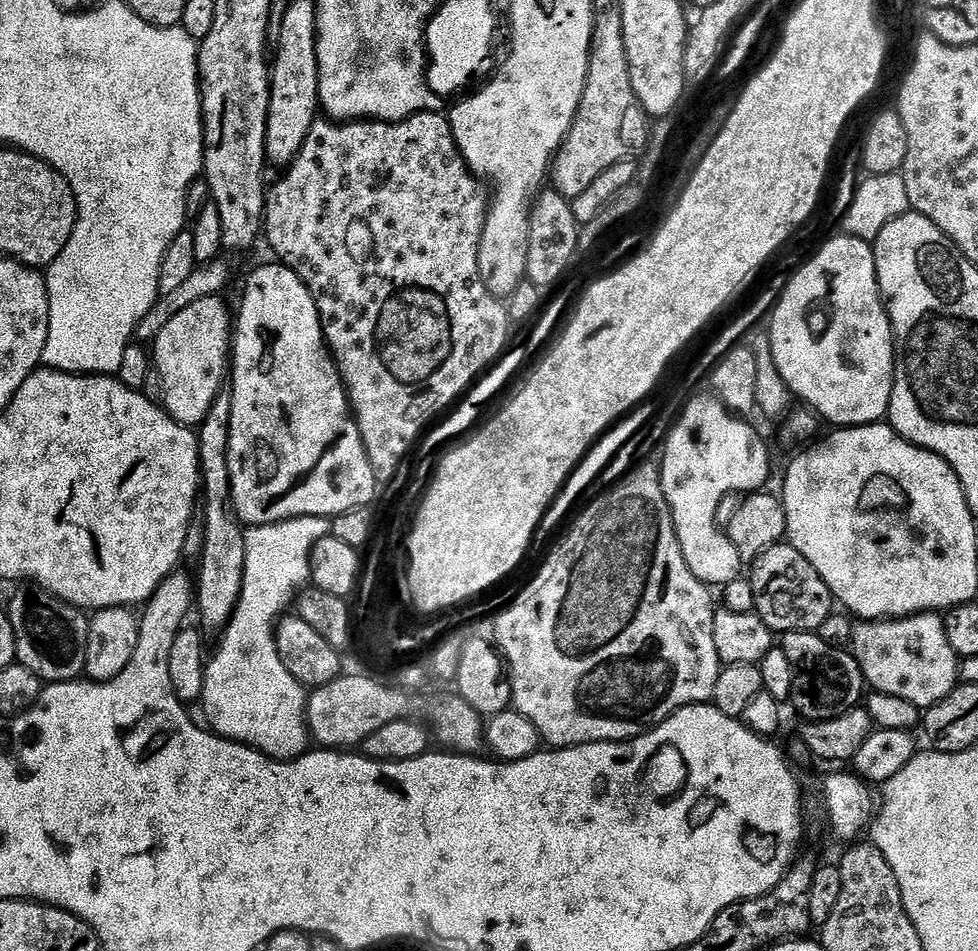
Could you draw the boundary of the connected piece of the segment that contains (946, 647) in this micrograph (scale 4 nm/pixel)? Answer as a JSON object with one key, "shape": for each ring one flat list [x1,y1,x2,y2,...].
{"shape":[[921,612,919,616,857,625,851,647,872,692,894,694,894,698,906,698,906,702,927,710,957,687,956,675,962,664,950,646,939,615]]}

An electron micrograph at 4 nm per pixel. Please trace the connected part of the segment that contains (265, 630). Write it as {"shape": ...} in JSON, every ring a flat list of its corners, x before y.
{"shape":[[299,516,293,520,283,520,277,524,257,524,249,527,244,534,246,542,246,566,242,594,238,598,232,619,224,625,220,645,216,653,211,653,204,669,204,716,207,727,217,736,236,740,275,760,290,760,305,751,310,744,310,733,305,712,309,693,286,670,276,645,276,631,282,617,293,607,297,595,312,580,312,551,323,536,329,535,329,521,323,516]]}

